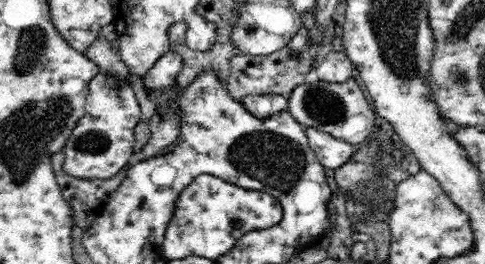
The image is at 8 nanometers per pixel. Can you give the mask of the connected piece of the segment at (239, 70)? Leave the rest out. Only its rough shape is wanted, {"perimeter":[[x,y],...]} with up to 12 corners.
{"perimeter":[[304,26],[283,49],[231,59],[231,96],[292,89],[315,68]]}

